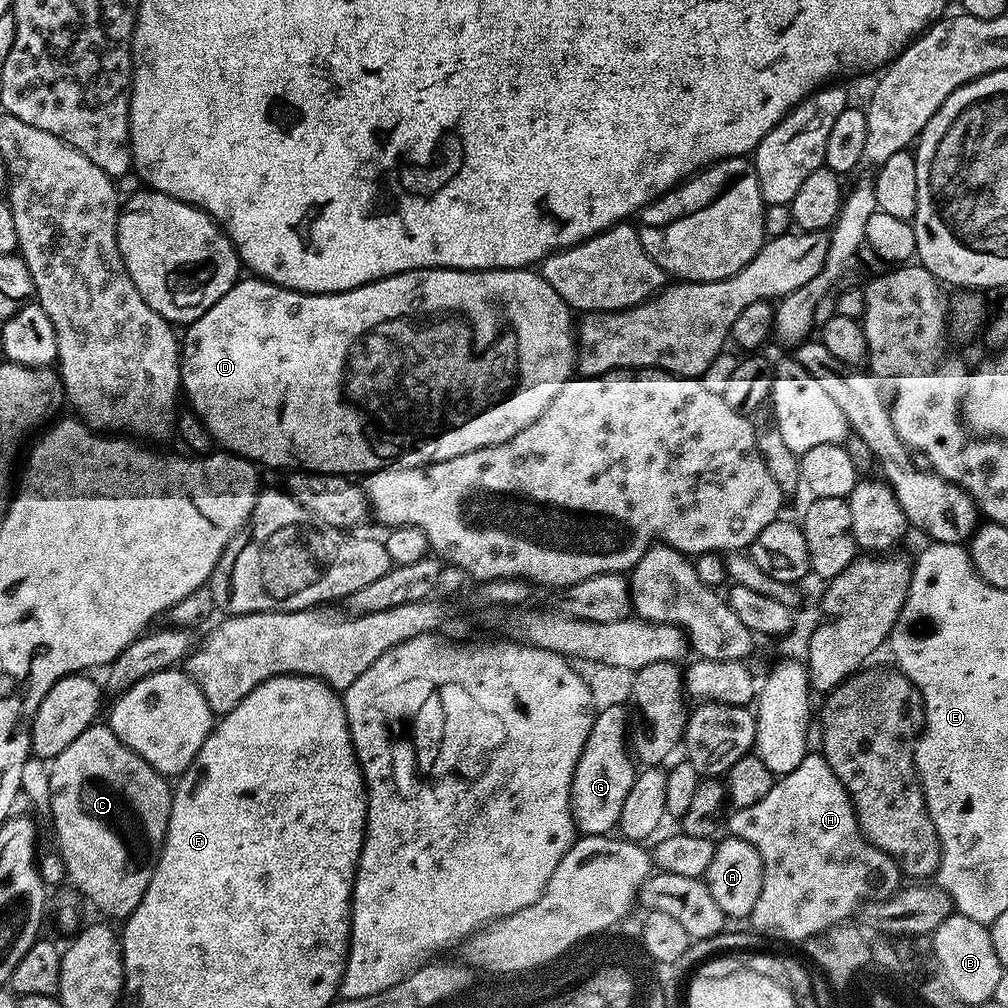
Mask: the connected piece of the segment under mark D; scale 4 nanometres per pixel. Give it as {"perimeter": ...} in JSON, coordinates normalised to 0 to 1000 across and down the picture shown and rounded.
{"perimeter":[[[420,266],[419,268],[407,268],[399,272],[384,274],[378,278],[367,280],[363,284],[355,284],[351,288],[342,290],[332,290],[331,292],[308,292],[307,290],[297,290],[281,286],[275,282],[270,282],[267,278],[257,276],[239,276],[235,278],[227,290],[220,292],[200,315],[196,315],[191,321],[186,322],[184,331],[181,333],[181,352],[179,355],[179,375],[181,378],[181,389],[188,400],[189,408],[193,409],[199,419],[203,422],[207,432],[215,441],[221,442],[225,447],[233,448],[235,452],[243,452],[244,455],[253,458],[255,461],[267,460],[270,464],[286,464],[293,462],[295,465],[304,468],[319,468],[331,472],[348,473],[348,468],[357,468],[364,470],[373,468],[376,464],[383,464],[394,459],[396,452],[401,452],[405,448],[404,459],[409,462],[420,462],[438,458],[442,454],[450,454],[458,450],[466,450],[466,446],[478,446],[482,442],[490,442],[510,435],[514,427],[522,427],[526,419],[530,419],[546,403],[550,391],[558,387],[560,380],[568,372],[569,369],[569,317],[567,321],[568,311],[563,305],[563,301],[553,292],[550,284],[546,280],[539,278],[535,269],[528,266],[491,266],[490,268],[450,268],[449,266]]]}

